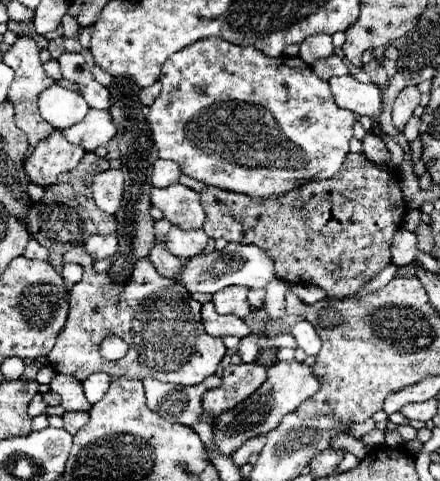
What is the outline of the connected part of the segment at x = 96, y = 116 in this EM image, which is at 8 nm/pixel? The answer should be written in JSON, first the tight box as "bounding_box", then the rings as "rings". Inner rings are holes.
{"bounding_box":[62,110,116,152],"rings":[[[90,110],[86,118],[70,128],[62,130],[62,136],[72,144],[82,144],[86,152],[94,152],[100,146],[106,146],[116,134],[116,126],[106,110]]]}

